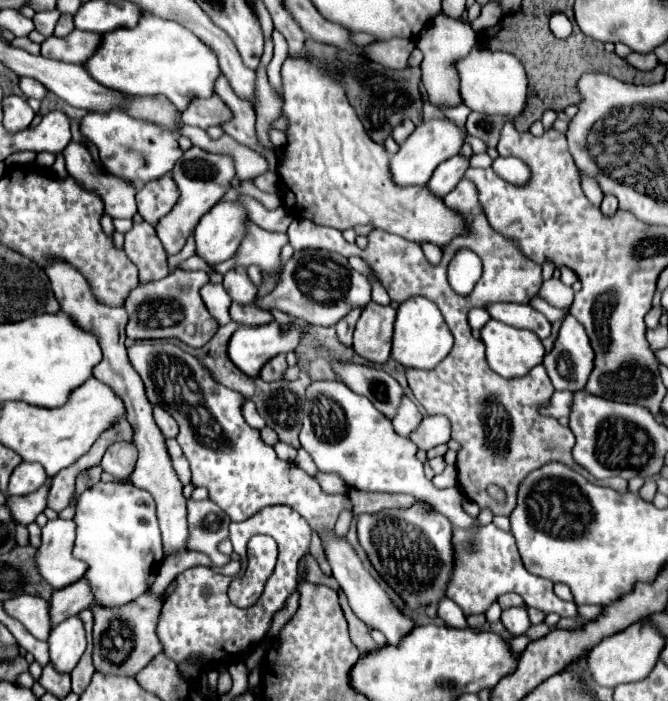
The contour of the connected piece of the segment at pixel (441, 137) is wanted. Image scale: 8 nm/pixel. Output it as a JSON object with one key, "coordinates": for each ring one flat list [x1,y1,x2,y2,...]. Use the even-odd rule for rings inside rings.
{"coordinates":[[432,118,432,120,422,122,410,134,410,138,404,144,400,144,400,150,390,158,392,178,400,186,426,184,440,162,444,162,444,160,448,160,448,158,452,158,460,152,464,138,466,138,466,130,460,128,456,122,452,122,448,118]]}

